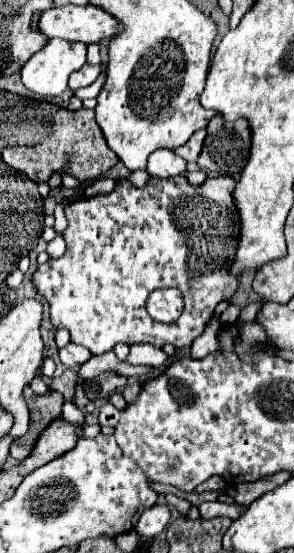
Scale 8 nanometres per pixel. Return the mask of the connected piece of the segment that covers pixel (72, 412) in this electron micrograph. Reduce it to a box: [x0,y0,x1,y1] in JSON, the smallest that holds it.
[63,401,85,423]

